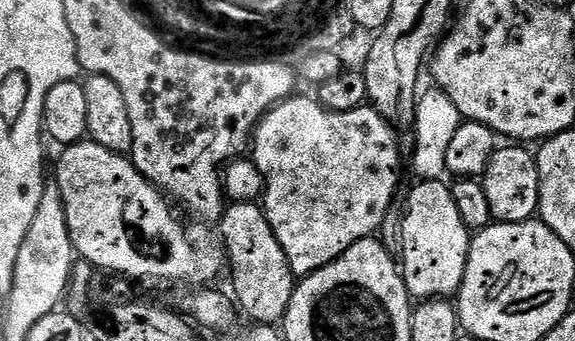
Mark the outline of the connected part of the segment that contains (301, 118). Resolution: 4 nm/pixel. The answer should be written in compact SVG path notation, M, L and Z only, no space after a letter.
M294 94L280 104L273 105L266 116L257 123L251 141L251 158L259 166L259 170L265 179L265 191L263 193L263 207L267 222L271 222L271 230L275 230L275 238L279 238L279 246L283 246L283 254L287 254L287 262L291 266L294 277L310 276L315 270L327 266L335 258L339 258L355 242L368 240L380 229L385 221L385 215L394 207L397 196L397 183L401 180L401 144L397 141L398 129L394 128L388 120L383 119L376 108L362 106L346 112L330 112L320 99Z

